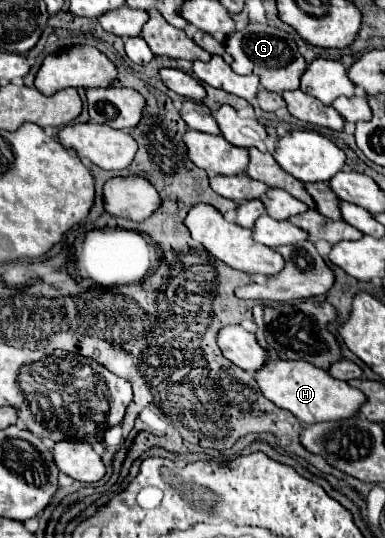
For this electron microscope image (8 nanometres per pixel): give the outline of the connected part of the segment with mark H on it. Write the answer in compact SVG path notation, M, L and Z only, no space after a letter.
M268 356L266 364L254 374L254 378L262 394L272 404L292 412L304 424L352 418L360 410L360 404L364 404L364 394L358 388L352 388L342 380L330 378L326 370L316 368L304 360L282 360Z

